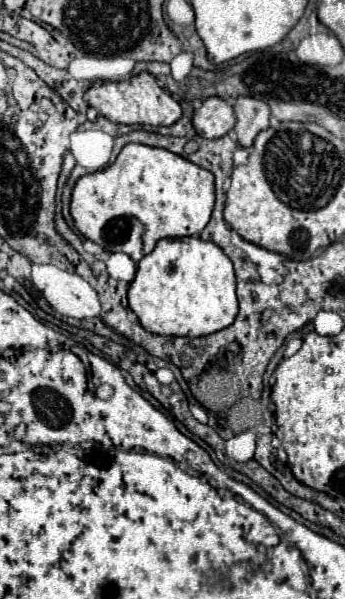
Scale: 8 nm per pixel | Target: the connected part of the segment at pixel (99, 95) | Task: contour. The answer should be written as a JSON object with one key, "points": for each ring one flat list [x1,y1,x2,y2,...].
{"points":[[138,73,126,81,102,83,98,87,90,87,84,95,86,103,94,107,100,115,120,125,172,125,182,117,182,109,178,101,170,95,170,91,162,89,150,73]]}

